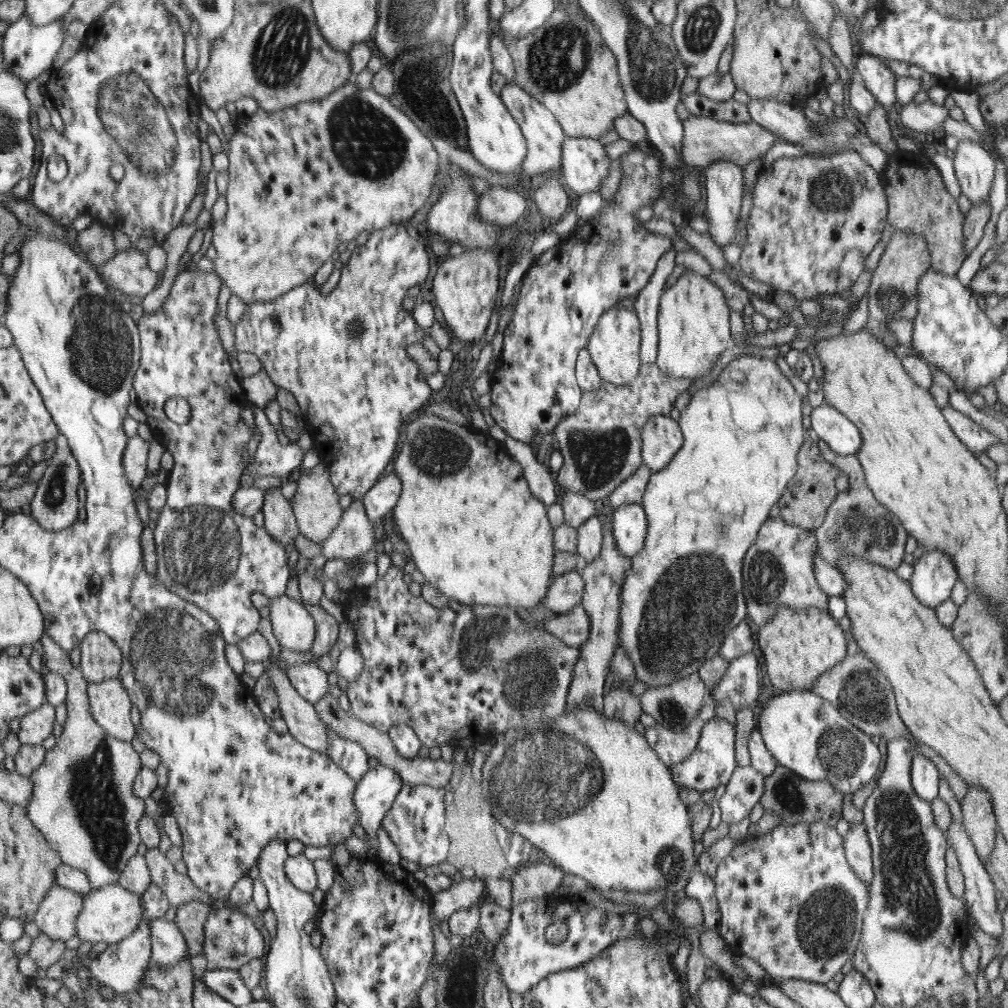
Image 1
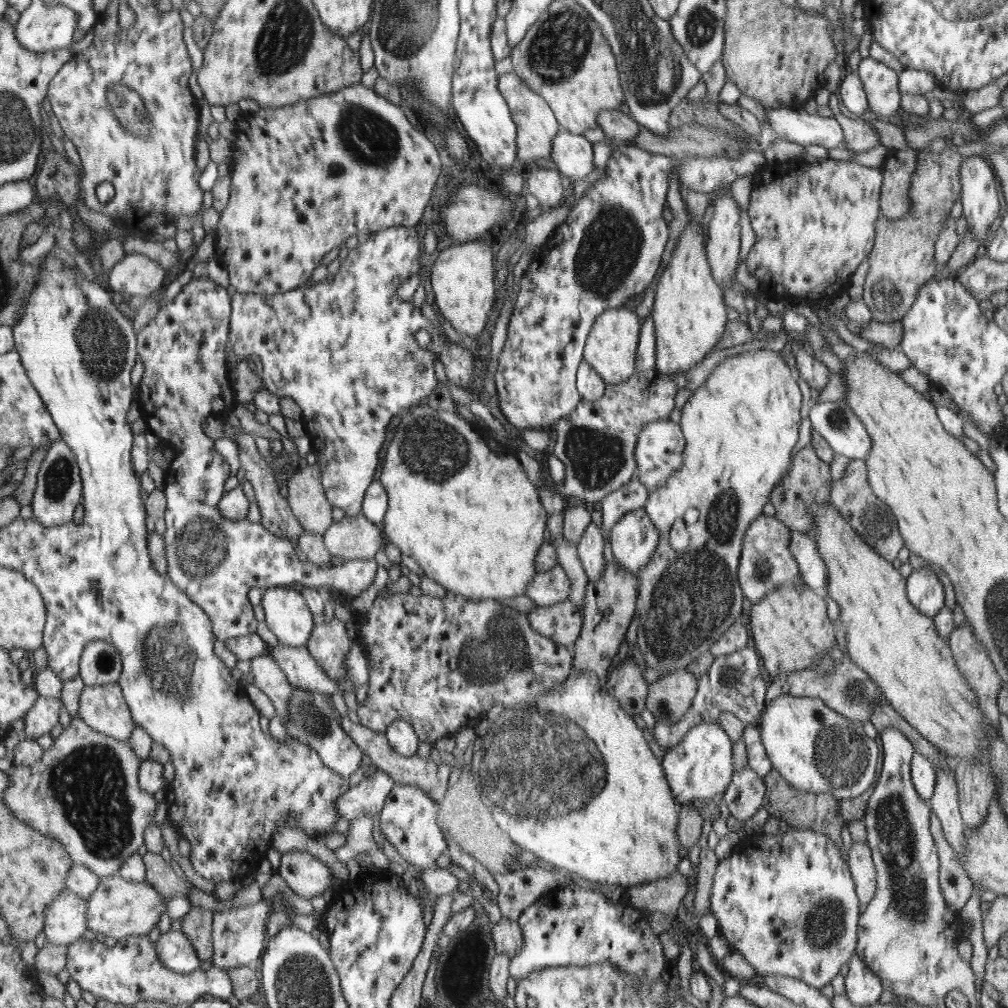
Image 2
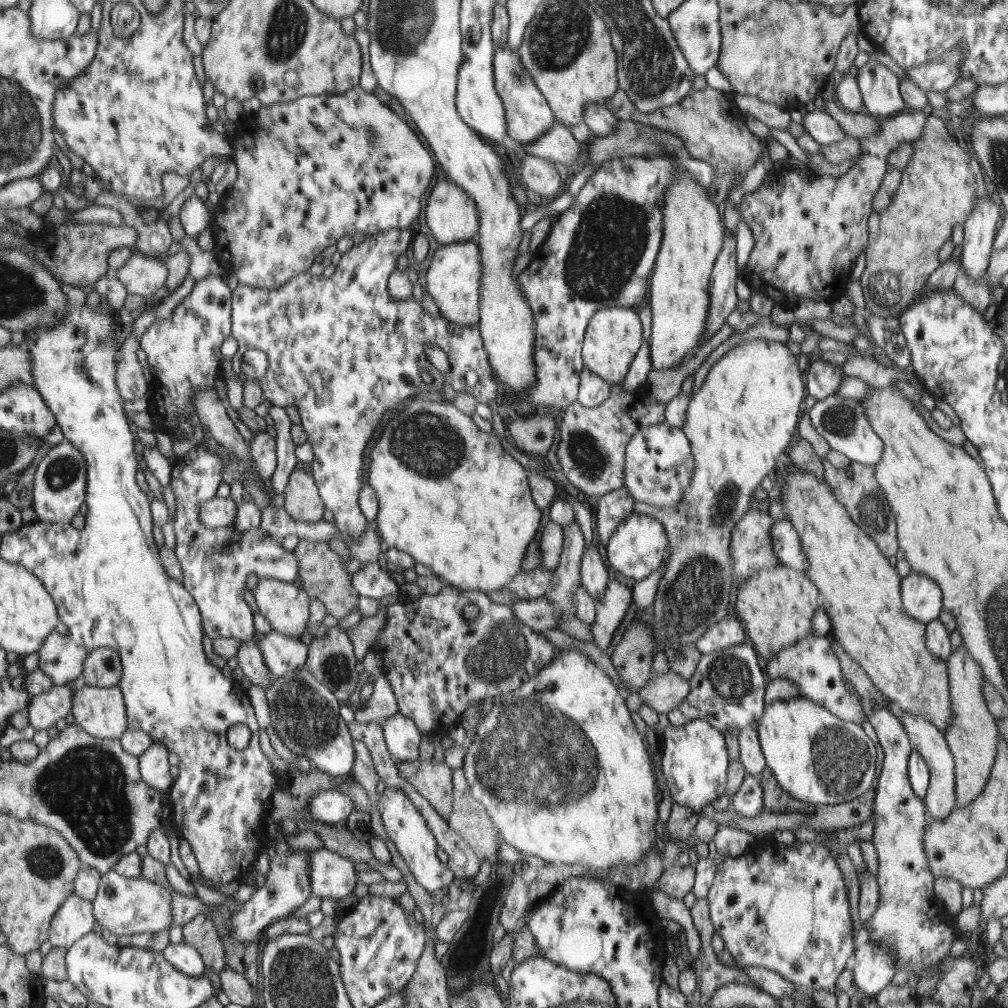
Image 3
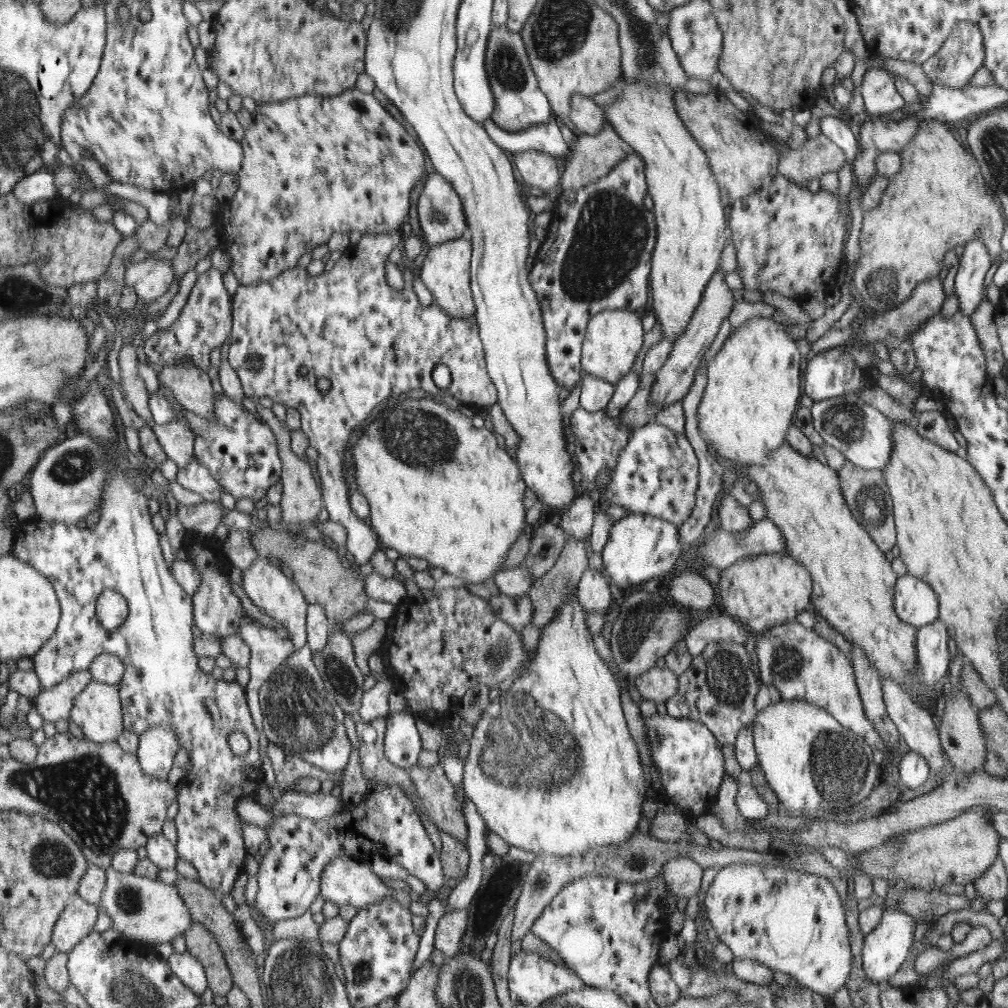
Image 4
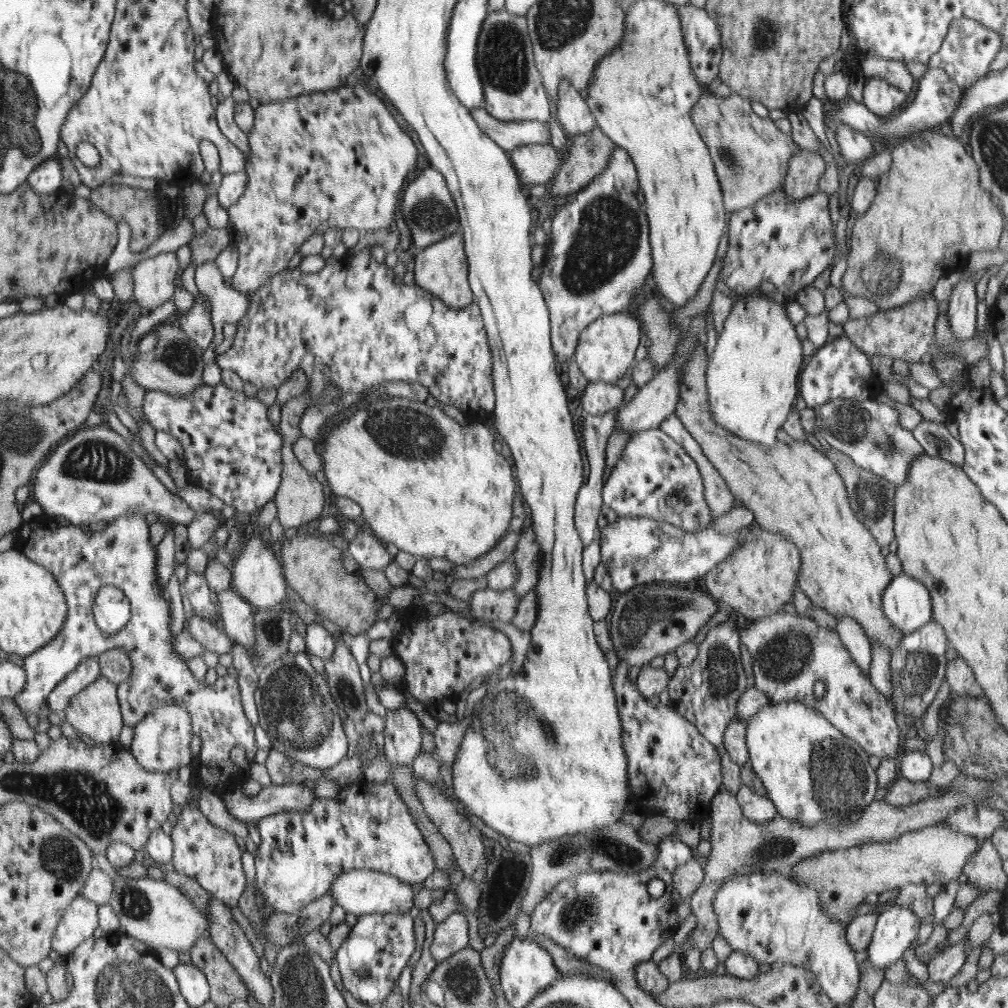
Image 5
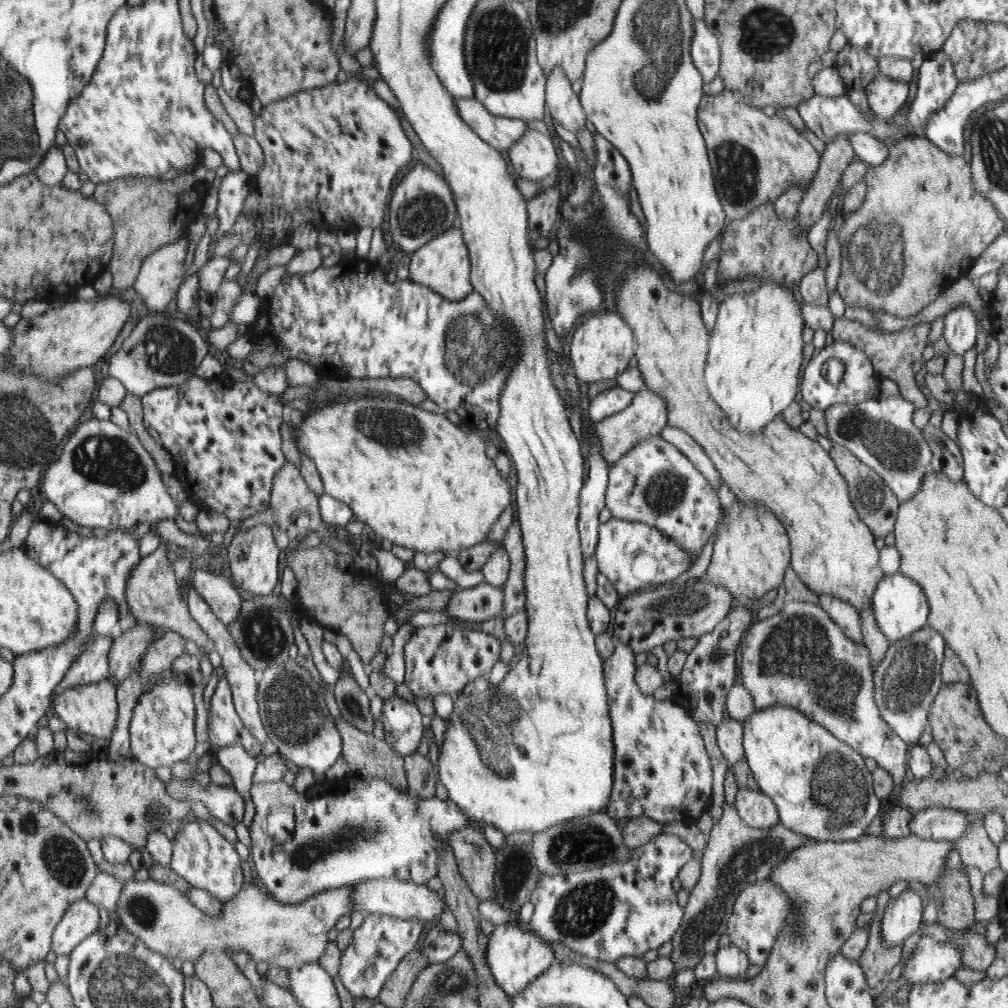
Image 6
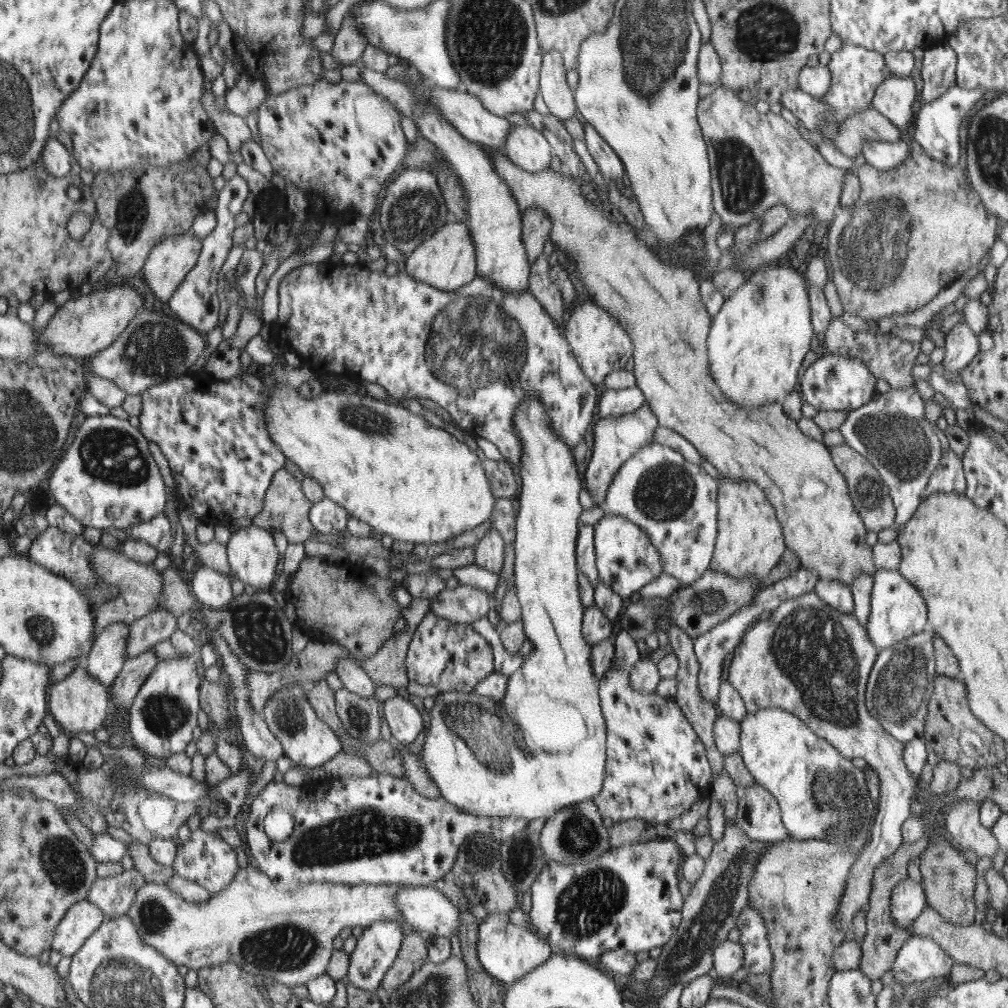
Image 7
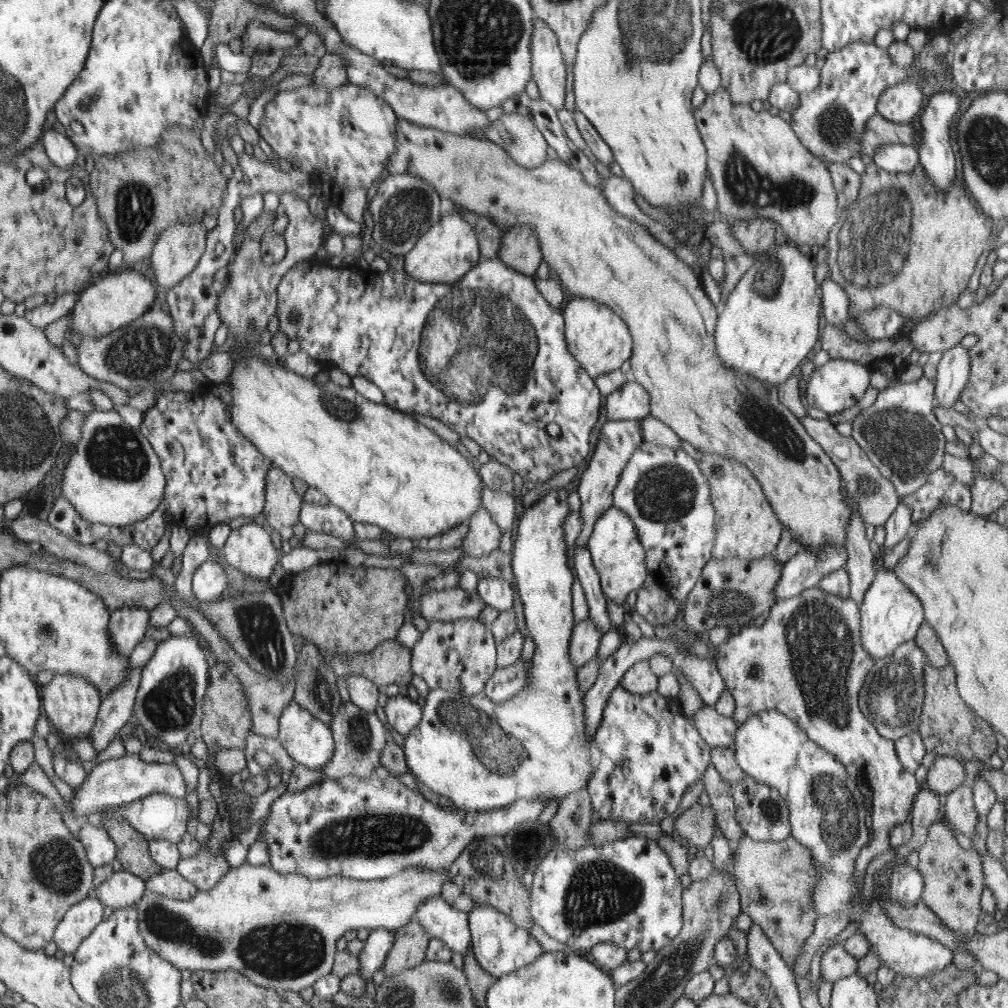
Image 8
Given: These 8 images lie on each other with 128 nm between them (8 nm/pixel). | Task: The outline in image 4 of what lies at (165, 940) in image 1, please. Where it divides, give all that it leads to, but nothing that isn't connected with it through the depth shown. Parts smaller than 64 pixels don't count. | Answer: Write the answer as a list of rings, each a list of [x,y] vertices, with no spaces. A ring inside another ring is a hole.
[[[187,951],[183,954],[172,954],[169,964],[172,966],[173,972],[192,993],[202,997],[209,993],[210,986],[207,984],[206,970],[203,964],[192,957]]]

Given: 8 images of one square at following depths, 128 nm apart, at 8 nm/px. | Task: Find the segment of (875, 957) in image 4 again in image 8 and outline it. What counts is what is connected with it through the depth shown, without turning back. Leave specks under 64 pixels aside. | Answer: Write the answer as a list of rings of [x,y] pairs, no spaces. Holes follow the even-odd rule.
[[[905,860],[894,867],[889,882],[888,894],[896,900],[896,903],[914,906],[918,900],[921,900],[924,877],[918,868],[909,866]]]

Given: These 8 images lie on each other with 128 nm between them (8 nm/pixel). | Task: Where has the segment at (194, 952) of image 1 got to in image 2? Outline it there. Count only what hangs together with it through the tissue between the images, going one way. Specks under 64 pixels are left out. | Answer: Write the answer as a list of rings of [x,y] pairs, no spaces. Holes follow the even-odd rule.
[[[192,908],[183,918],[181,931],[188,936],[200,961],[214,960],[214,915],[202,908]]]

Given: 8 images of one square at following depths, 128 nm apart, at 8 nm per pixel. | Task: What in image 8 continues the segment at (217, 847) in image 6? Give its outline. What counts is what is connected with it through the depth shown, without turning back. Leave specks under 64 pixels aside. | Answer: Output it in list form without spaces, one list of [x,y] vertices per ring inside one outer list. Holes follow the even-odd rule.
[[[201,844],[195,856],[180,859],[175,869],[194,884],[198,891],[207,891],[216,886],[231,867],[223,853],[218,855],[208,850],[205,844]]]

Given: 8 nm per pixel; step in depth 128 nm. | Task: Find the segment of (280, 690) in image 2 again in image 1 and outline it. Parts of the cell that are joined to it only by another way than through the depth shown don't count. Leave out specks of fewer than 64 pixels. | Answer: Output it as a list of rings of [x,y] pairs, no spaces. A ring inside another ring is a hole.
[[[269,661],[266,663],[265,673],[276,690],[282,708],[282,718],[289,728],[289,733],[307,748],[327,754],[330,738],[326,725],[318,718],[314,705],[298,694],[280,664]]]

